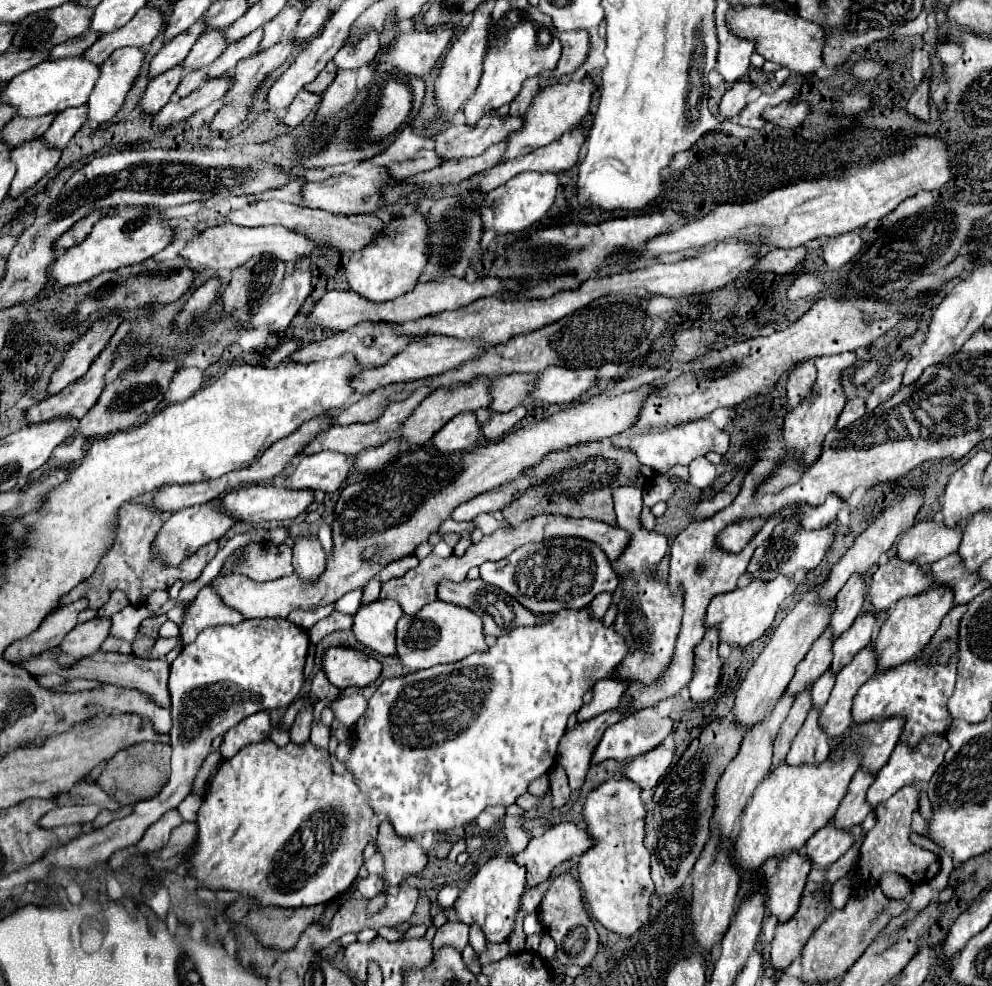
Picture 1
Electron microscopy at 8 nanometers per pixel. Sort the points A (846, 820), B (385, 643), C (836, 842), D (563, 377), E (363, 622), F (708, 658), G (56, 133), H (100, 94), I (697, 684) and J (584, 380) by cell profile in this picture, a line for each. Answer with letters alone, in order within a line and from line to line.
A
B E
C
D J
F I
G
H

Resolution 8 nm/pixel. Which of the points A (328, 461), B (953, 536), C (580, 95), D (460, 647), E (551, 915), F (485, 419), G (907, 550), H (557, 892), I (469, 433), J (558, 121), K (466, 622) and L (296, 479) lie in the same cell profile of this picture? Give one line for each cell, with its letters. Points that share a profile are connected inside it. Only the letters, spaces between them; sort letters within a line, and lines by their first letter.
A L
B G
C J
D K
E H
F
I

